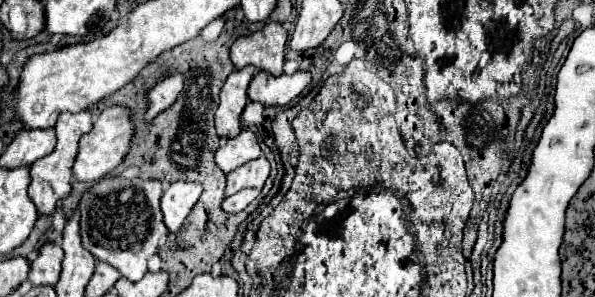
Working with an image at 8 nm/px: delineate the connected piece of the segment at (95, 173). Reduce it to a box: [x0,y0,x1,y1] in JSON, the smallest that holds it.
[72,106,134,182]

